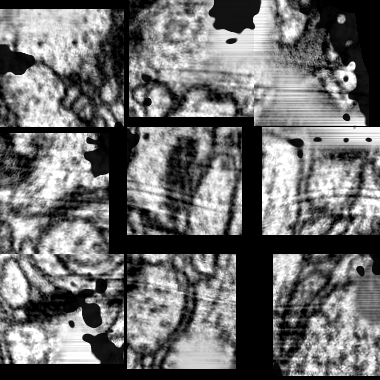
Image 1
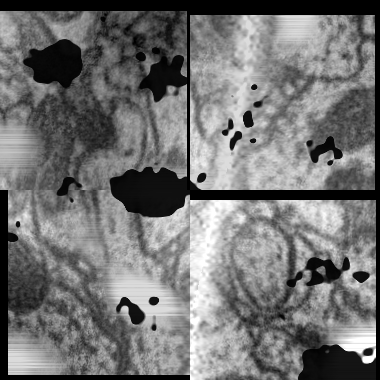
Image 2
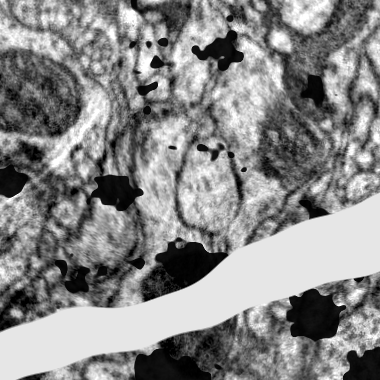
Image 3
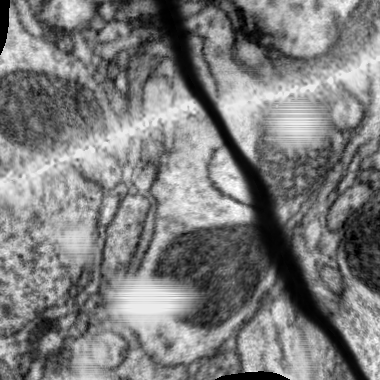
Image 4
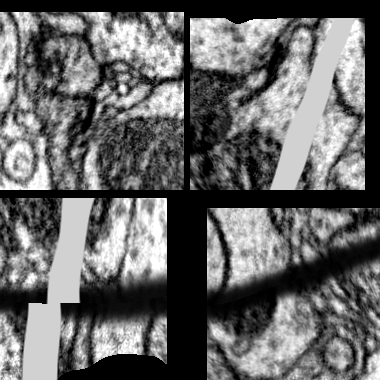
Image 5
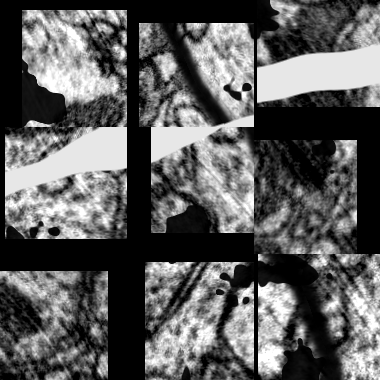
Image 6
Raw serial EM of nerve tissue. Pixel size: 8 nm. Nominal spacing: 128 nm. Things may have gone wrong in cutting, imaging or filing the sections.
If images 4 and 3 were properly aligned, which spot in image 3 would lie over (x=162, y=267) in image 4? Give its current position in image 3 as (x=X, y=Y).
(x=146, y=280)

